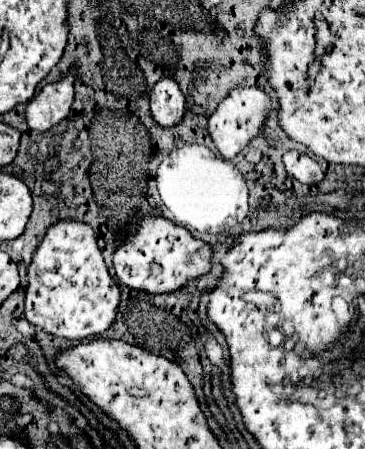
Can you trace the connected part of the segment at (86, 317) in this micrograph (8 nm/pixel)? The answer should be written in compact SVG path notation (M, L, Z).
M79 220L53 224L29 266L25 288L25 318L41 330L67 340L101 336L117 318L121 288L109 276L91 226Z

